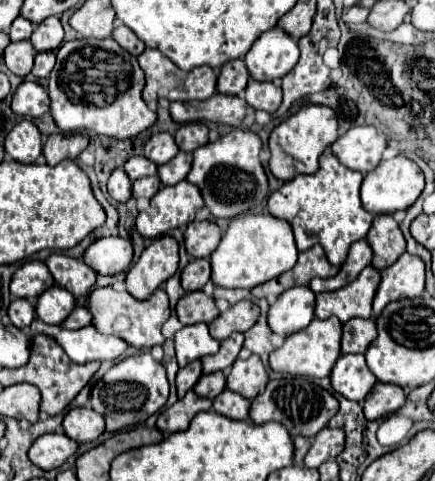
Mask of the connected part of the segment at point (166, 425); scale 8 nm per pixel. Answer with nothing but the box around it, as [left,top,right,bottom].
[157,391,211,433]

